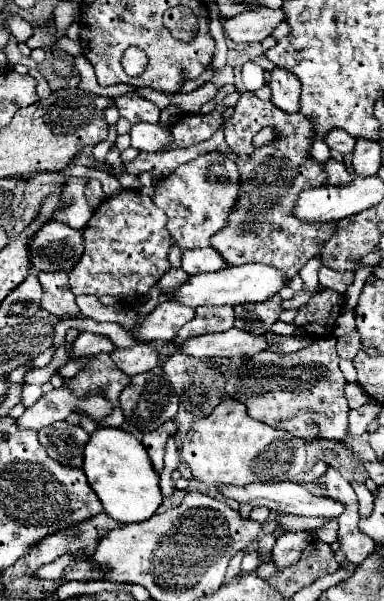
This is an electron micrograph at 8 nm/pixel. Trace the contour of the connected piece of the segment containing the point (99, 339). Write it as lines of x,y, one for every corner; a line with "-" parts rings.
82,332
76,340
74,340
74,354
82,352
82,356
94,356
94,354
110,354
114,352
114,342
108,336
102,334
92,334
92,332

